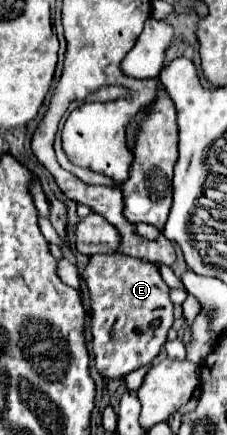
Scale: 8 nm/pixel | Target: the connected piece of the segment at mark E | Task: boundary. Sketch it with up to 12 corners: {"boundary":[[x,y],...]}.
{"boundary":[[121,252],[85,266],[97,370],[161,352],[173,304],[159,268]]}

